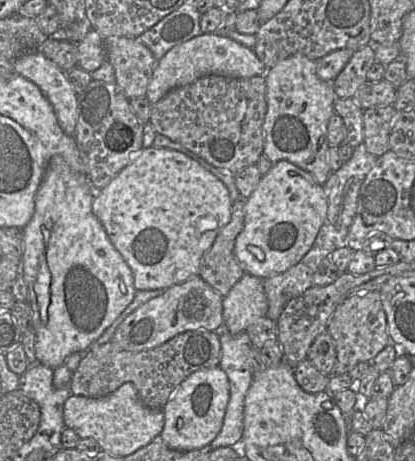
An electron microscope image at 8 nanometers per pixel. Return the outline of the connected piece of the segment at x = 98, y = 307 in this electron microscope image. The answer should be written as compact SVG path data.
M53 156L37 192L35 212L22 229L24 250L21 272L28 286L32 308L36 359L52 369L74 352L86 351L133 301L133 273L110 242L101 222L93 214L95 190L86 173L73 170L62 156Z

